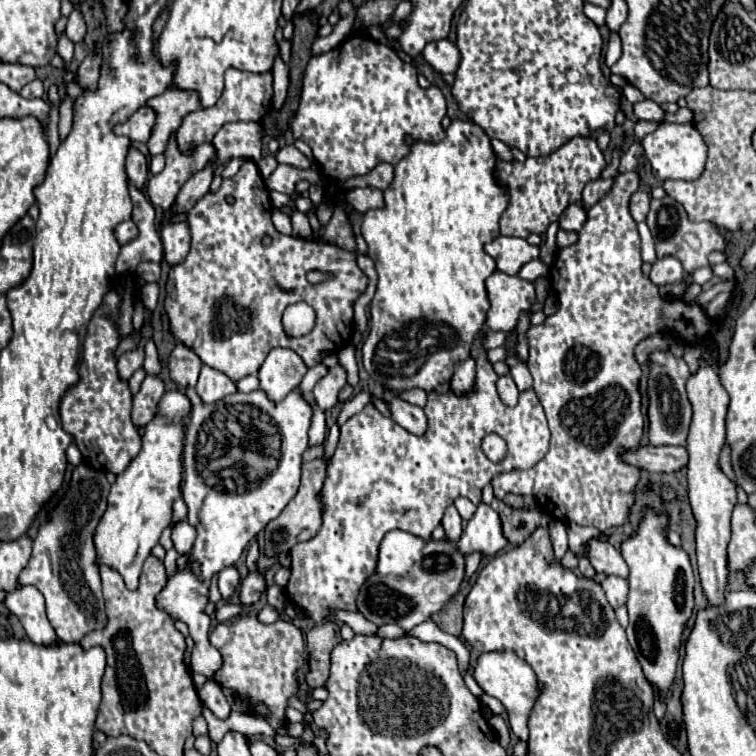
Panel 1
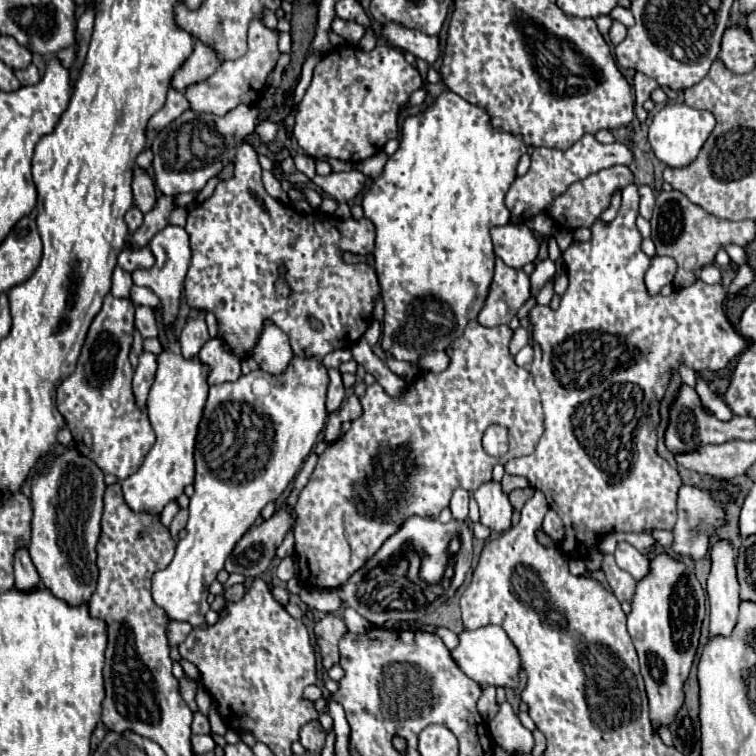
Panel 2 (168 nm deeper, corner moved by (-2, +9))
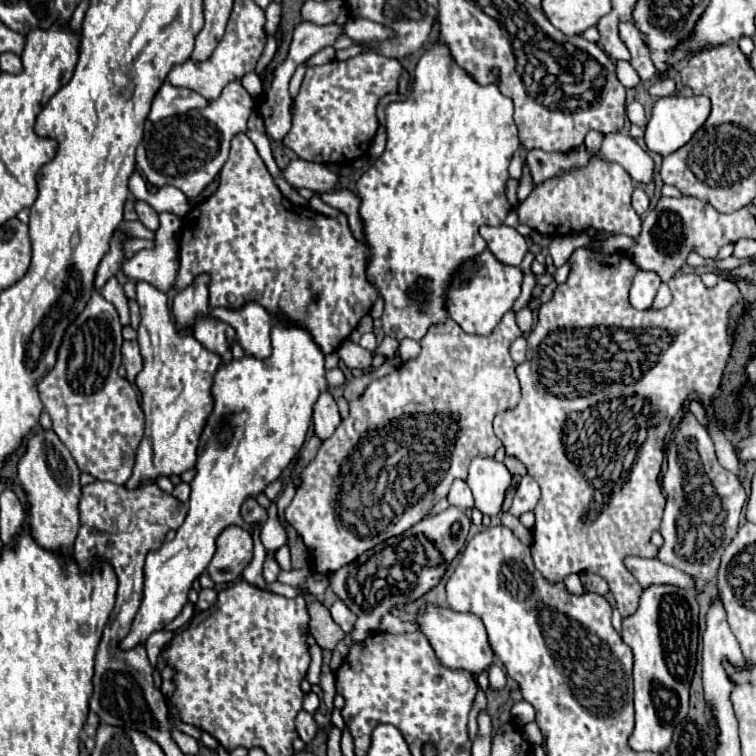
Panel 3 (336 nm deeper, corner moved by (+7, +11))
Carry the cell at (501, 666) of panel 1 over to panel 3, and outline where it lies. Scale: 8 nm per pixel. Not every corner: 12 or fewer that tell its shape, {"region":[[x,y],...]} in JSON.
{"region":[[426,605],[420,629],[450,669],[480,675],[496,655],[480,617]]}

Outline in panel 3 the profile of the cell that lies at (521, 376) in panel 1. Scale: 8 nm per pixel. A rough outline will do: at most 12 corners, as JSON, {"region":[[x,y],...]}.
{"region":[[526,339],[510,345],[510,357],[518,365],[526,359]]}

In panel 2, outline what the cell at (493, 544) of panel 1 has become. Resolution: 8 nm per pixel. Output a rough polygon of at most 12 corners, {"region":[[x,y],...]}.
{"region":[[499,481],[473,497],[481,523],[493,533],[511,527],[513,507]]}

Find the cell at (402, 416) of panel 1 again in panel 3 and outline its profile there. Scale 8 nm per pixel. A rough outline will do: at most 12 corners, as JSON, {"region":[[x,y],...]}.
{"region":[[352,341],[336,353],[348,369],[372,365],[372,353]]}

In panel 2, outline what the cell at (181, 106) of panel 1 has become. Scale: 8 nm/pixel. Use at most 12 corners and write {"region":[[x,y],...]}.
{"region":[[195,41],[193,55],[175,73],[171,85],[185,91],[213,75],[221,65],[217,51]]}

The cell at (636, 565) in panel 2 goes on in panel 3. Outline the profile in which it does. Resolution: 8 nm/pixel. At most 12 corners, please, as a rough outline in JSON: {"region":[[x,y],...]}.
{"region":[[632,555],[624,563],[642,587],[694,587],[690,575],[658,559]]}

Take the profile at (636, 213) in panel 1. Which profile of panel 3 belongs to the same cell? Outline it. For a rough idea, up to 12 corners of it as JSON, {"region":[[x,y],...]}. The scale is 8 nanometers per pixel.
{"region":[[640,187],[632,193],[632,207],[644,215],[650,201]]}

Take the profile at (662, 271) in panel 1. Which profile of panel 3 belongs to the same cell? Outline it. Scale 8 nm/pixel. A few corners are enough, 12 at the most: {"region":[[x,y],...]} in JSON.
{"region":[[638,271],[630,287],[636,309],[652,307],[660,287],[658,273]]}

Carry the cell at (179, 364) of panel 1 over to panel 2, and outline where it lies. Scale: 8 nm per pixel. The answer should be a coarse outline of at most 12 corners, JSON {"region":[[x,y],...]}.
{"region":[[205,309],[187,317],[179,343],[189,359],[209,339]]}

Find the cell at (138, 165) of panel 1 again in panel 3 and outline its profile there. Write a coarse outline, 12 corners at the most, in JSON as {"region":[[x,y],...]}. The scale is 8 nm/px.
{"region":[[136,199],[142,225],[158,229],[158,213],[146,201]]}

